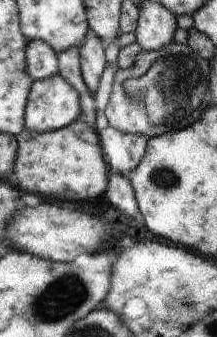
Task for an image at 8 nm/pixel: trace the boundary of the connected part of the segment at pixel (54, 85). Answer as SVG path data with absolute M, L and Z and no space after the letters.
M61 75L34 81L25 107L29 132L57 131L81 118L79 93Z

